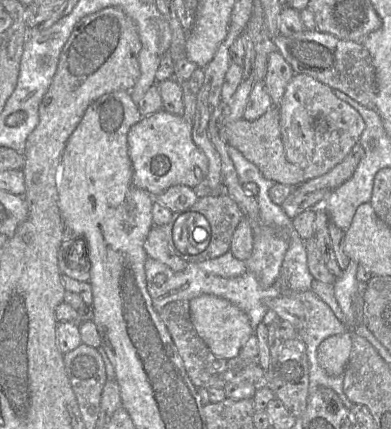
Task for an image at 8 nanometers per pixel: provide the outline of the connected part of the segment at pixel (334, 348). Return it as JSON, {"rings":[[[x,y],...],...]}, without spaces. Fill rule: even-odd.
{"rings":[[[347,331],[330,336],[319,345],[318,363],[327,375],[336,377],[345,372],[352,352],[352,343],[353,333]]]}

